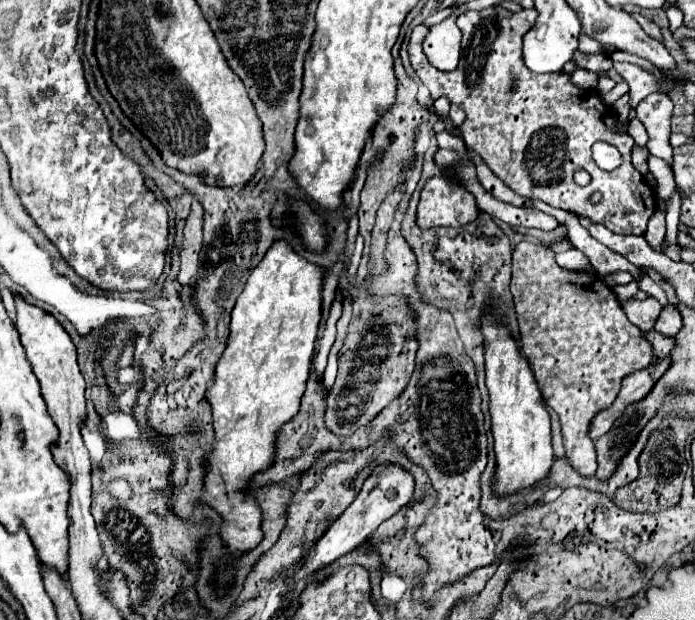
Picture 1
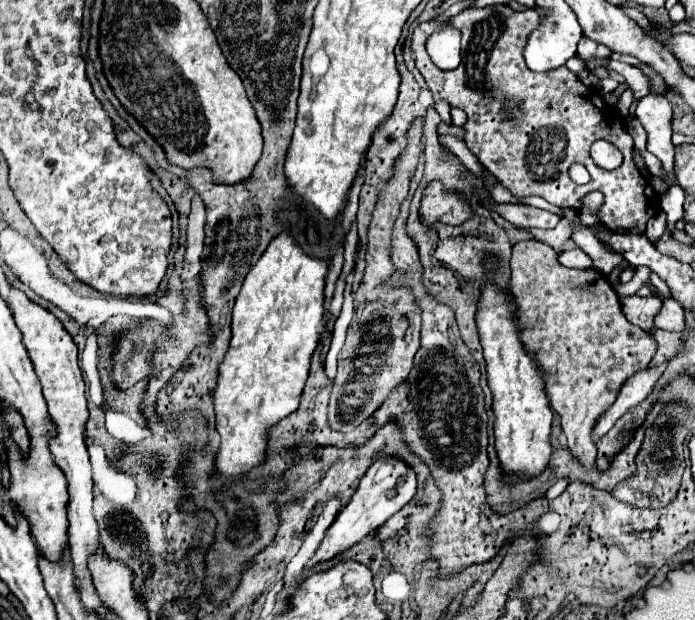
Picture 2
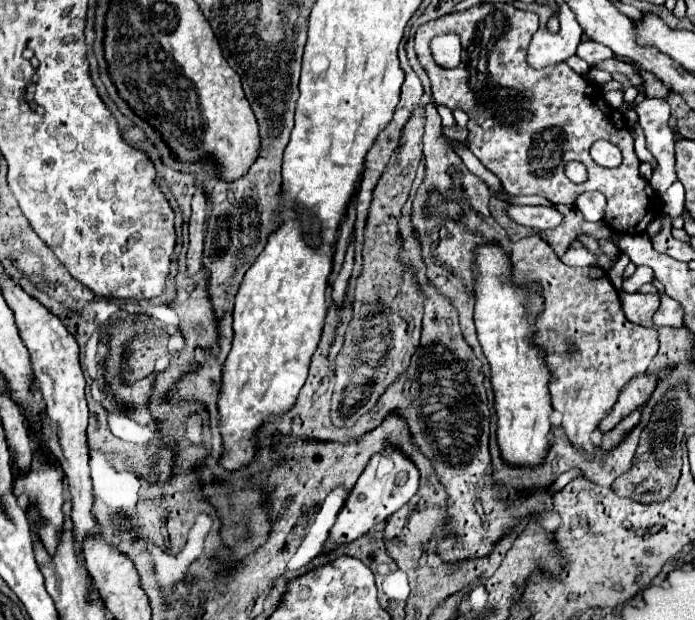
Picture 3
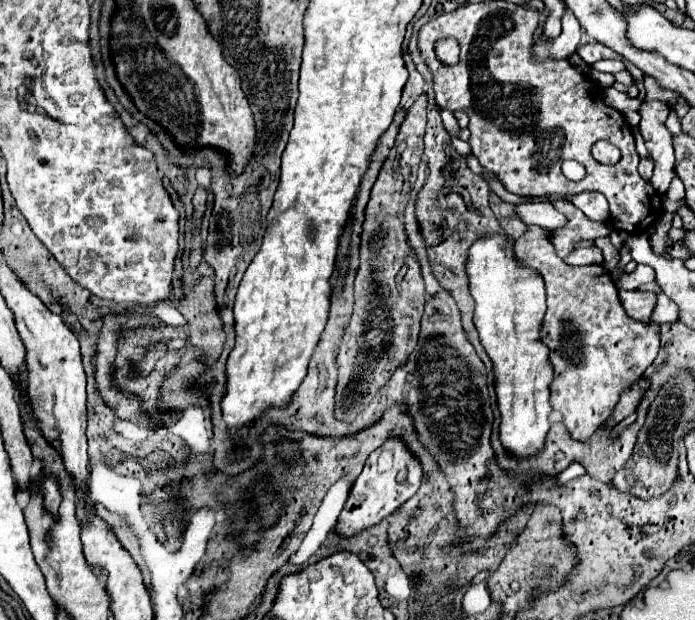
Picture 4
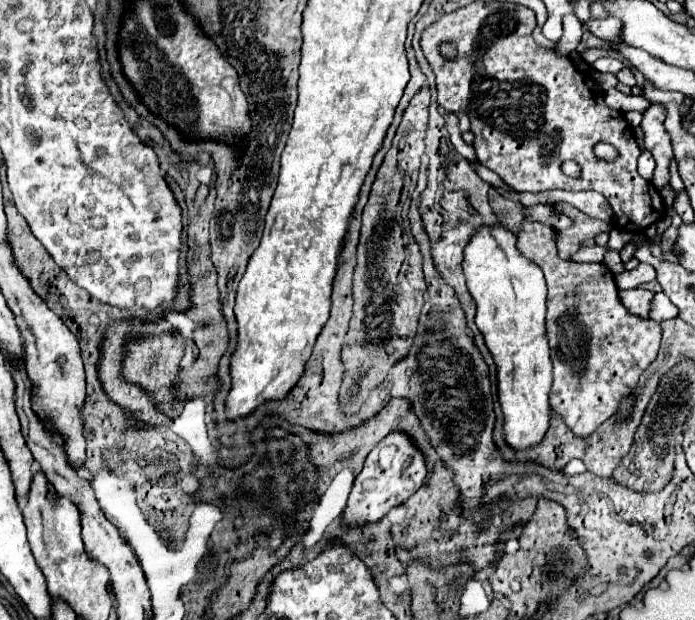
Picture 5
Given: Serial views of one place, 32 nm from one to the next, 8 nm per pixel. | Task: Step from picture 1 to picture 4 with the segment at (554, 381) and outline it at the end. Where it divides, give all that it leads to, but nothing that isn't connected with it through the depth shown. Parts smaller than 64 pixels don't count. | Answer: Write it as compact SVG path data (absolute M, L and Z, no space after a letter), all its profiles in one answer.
M528 226L528 232L512 244L514 256L520 264L526 268L532 268L538 272L546 286L546 314L542 320L540 340L550 350L550 362L554 368L554 380L550 384L550 404L554 410L560 410L564 416L564 426L570 432L572 440L588 442L590 436L602 426L602 422L612 414L612 408L616 406L616 400L620 398L620 392L632 384L632 380L638 380L644 370L654 362L660 346L660 326L658 324L640 324L626 316L620 298L618 288L614 286L610 272L600 266L568 266L562 258L556 256L556 250L552 242L548 240L548 230L540 226Z

